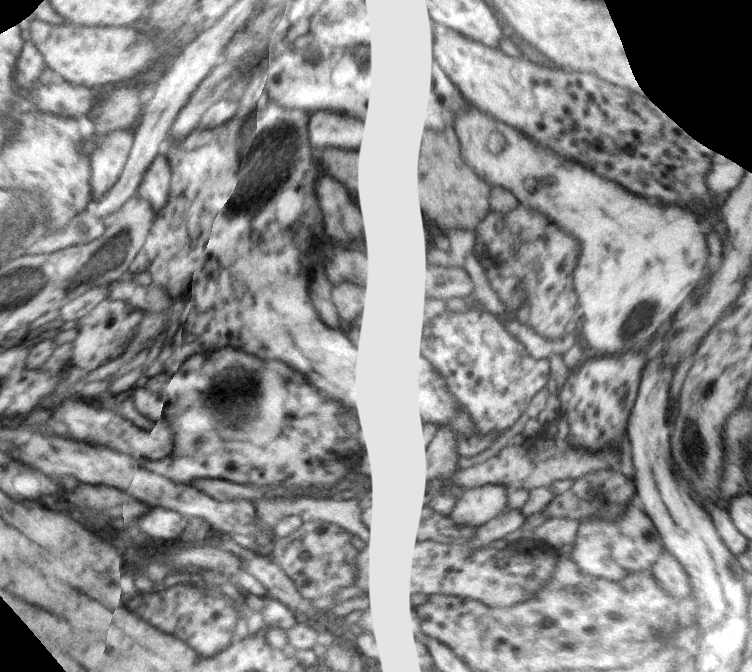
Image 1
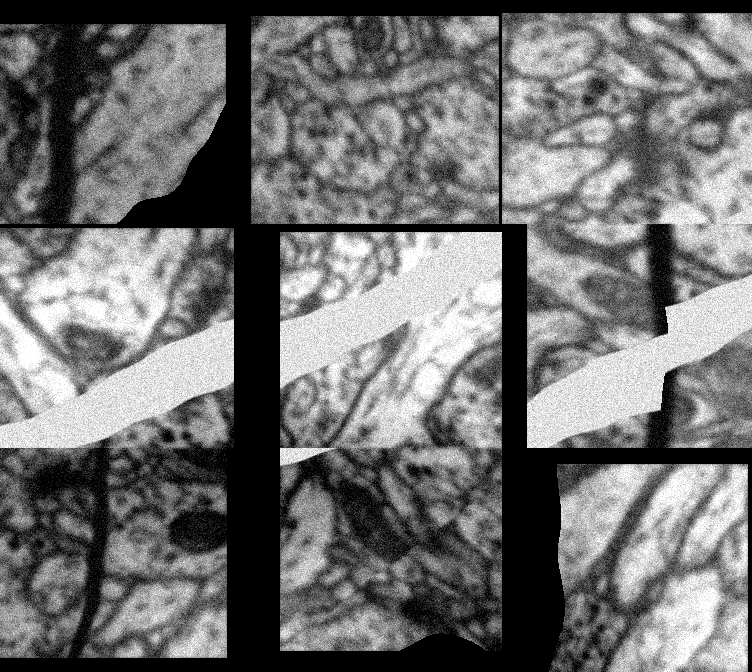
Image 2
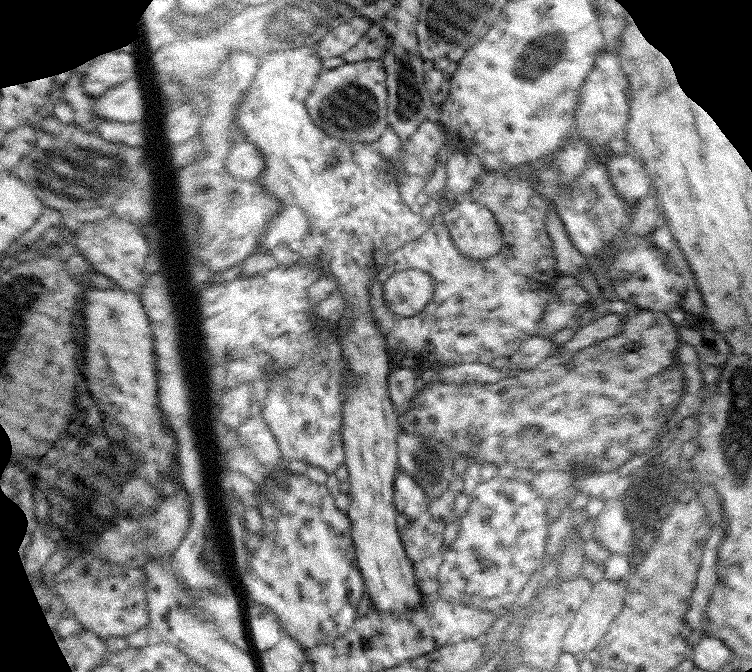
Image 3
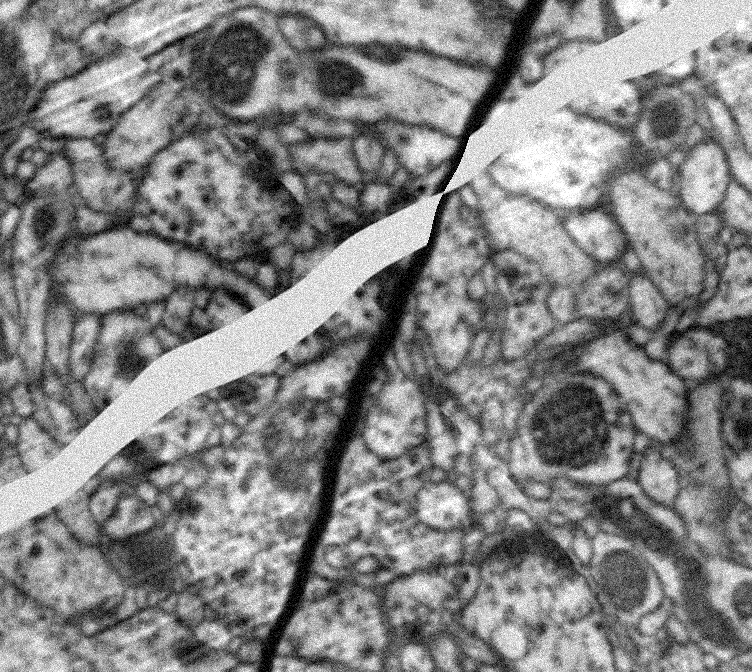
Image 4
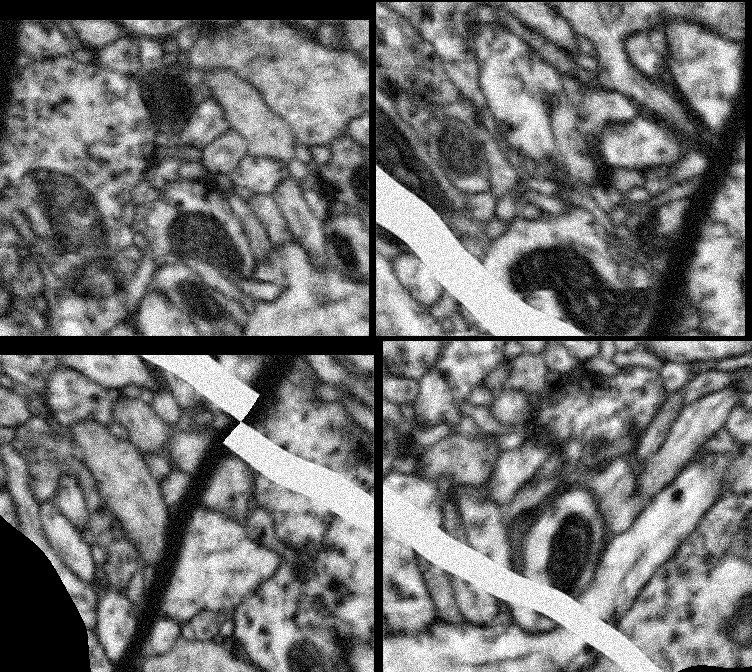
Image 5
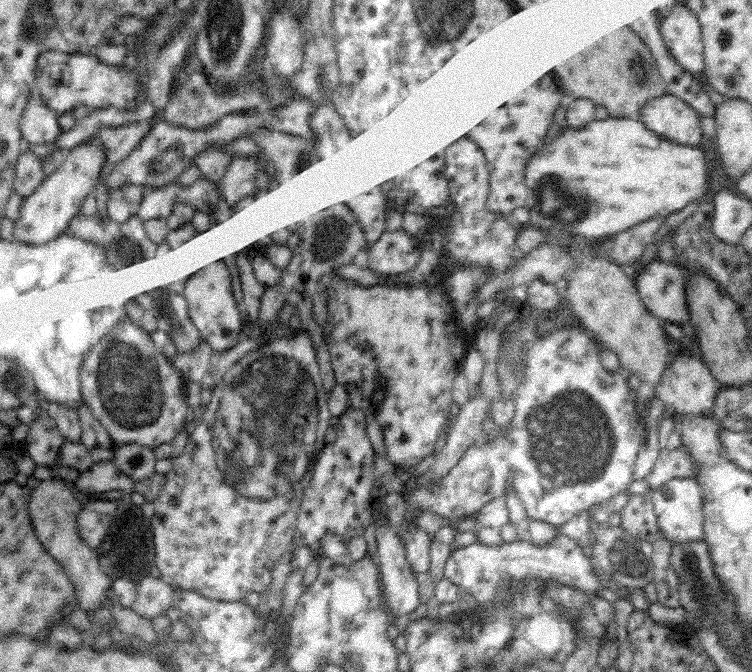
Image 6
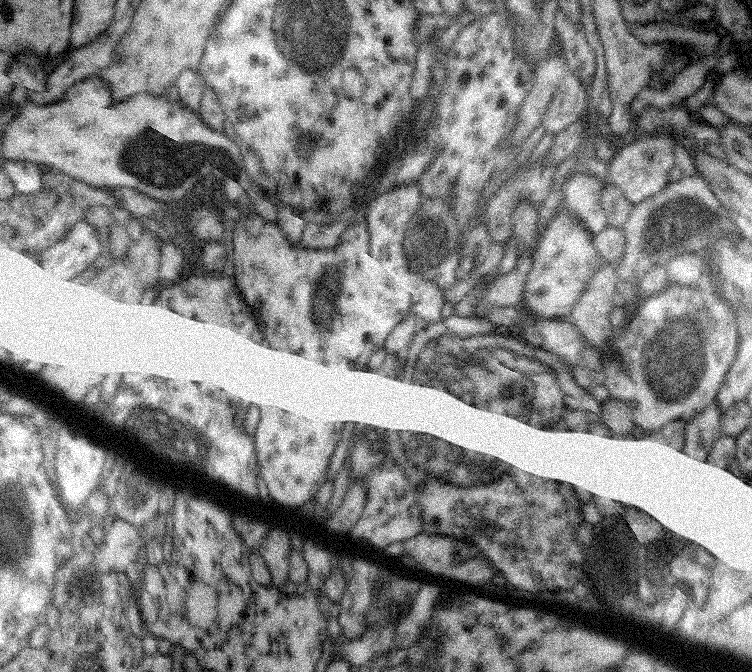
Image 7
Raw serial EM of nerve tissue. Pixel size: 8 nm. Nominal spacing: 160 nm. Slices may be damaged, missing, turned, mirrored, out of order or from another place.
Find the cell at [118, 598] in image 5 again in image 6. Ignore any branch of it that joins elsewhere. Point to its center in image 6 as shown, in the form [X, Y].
[739, 140]

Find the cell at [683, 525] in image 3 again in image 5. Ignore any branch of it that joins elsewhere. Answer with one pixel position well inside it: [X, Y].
[314, 88]

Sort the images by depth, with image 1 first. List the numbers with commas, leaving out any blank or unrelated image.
1, 2, 3, 4, 5, 6, 7

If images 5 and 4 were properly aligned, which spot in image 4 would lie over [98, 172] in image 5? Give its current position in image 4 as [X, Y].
[235, 493]

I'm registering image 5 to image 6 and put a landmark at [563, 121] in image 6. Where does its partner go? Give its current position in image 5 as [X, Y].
[218, 612]

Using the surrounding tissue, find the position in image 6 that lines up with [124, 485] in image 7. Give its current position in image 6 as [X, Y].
[632, 544]

